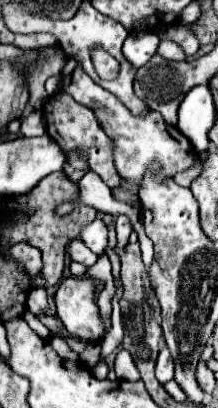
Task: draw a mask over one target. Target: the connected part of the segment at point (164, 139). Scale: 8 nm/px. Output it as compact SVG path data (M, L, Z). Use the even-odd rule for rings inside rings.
M69 58L61 70L61 88L67 94L71 94L79 104L89 106L93 110L93 114L97 116L101 128L107 132L109 138L113 138L115 168L121 178L125 178L133 184L141 184L145 170L147 170L147 166L151 166L151 162L157 162L161 166L161 172L159 172L161 178L175 176L177 172L183 172L195 164L193 146L191 144L187 146L187 140L179 132L175 132L175 136L171 136L169 126L165 124L165 120L161 118L159 112L151 112L147 116L135 118L127 110L127 106L123 106L111 92L107 92L99 84L95 84L73 58Z

